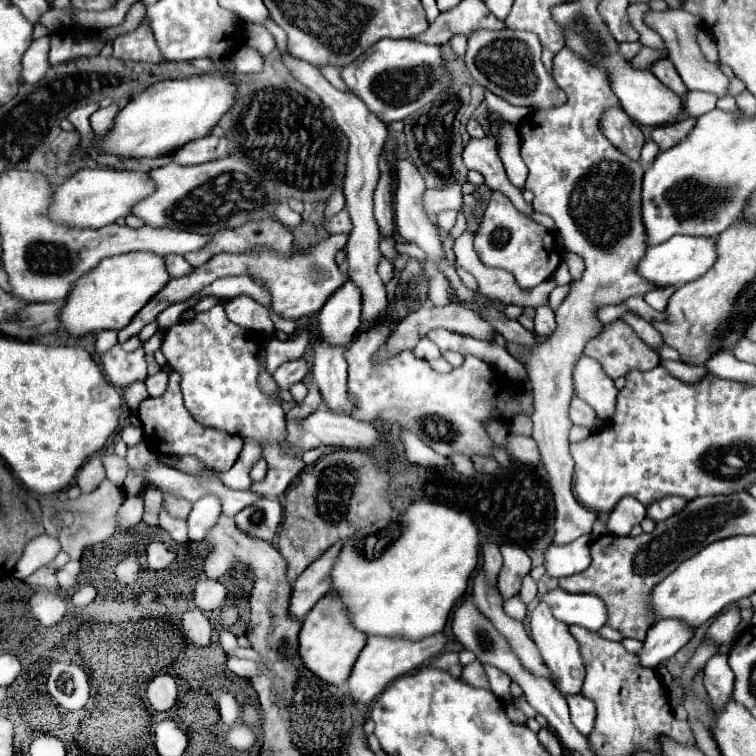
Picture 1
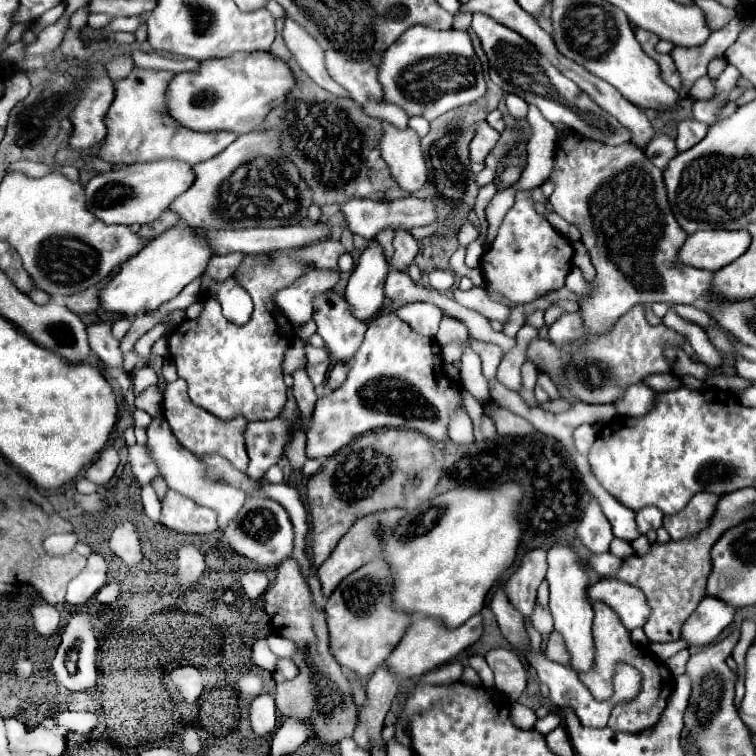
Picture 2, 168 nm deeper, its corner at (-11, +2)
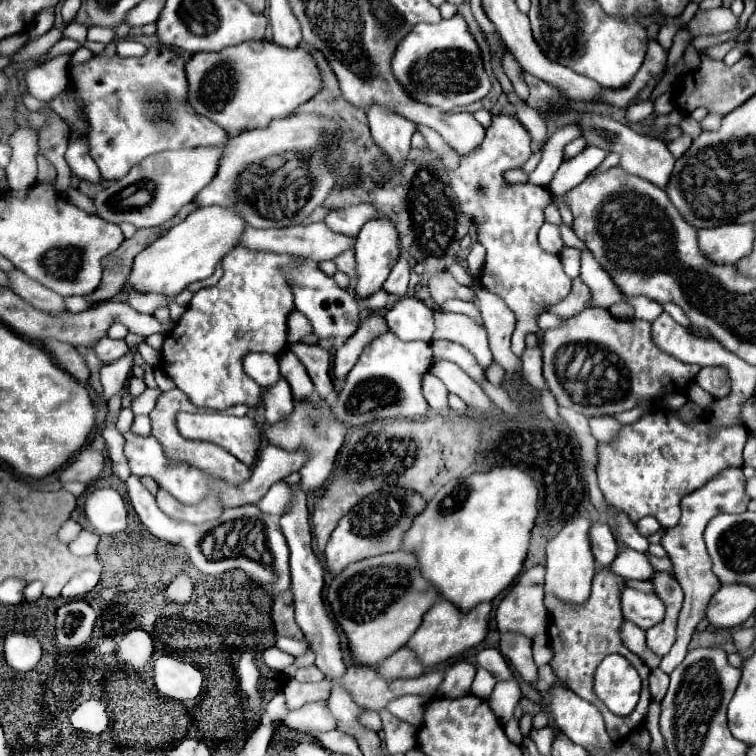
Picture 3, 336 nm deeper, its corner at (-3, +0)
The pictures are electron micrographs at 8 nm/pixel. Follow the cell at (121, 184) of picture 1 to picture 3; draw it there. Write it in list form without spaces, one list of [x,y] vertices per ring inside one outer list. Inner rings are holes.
[[[226,144],[198,146],[186,150],[160,152],[144,158],[128,172],[128,176],[124,176],[118,182],[110,182],[110,186],[98,192],[98,196],[94,198],[98,216],[114,224],[130,222],[136,228],[152,228],[168,222],[180,212],[184,204],[190,204],[196,198],[196,194],[212,182],[224,156],[224,148]],[[150,184],[154,184],[152,192],[148,192]]]

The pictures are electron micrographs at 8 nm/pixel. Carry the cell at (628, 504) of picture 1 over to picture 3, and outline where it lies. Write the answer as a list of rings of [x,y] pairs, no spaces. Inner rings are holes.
[[[646,516],[646,518],[642,518],[638,524],[636,524],[636,528],[638,528],[638,532],[642,534],[642,536],[652,536],[654,532],[658,532],[660,530],[660,524],[656,522],[656,518],[652,518],[652,516]]]

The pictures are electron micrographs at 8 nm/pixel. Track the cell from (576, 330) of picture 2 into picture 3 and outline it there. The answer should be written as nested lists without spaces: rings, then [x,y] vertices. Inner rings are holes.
[[[588,308],[556,330],[546,330],[542,340],[544,352],[544,378],[558,406],[572,408],[588,418],[592,416],[614,416],[636,408],[644,400],[662,398],[668,392],[686,392],[688,384],[696,380],[700,366],[690,366],[656,348],[650,338],[650,322],[646,320],[616,320],[606,308]]]

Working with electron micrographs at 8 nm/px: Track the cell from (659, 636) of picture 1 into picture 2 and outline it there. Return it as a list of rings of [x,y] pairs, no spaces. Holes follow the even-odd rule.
[[[710,596],[704,598],[696,610],[690,614],[690,618],[682,626],[682,640],[688,644],[688,648],[698,648],[714,642],[718,634],[732,624],[734,610],[726,604],[720,604],[720,600],[712,600]]]

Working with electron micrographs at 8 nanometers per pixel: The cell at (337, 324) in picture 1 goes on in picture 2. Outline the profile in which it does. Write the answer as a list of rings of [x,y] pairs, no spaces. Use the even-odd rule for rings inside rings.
[[[370,242],[370,246],[362,252],[352,276],[348,280],[344,298],[352,308],[352,316],[368,322],[384,302],[384,280],[390,272],[380,248]]]

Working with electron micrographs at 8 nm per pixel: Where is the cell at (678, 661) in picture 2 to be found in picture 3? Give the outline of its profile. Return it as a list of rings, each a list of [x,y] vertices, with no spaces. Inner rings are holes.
[[[726,468],[722,470],[718,476],[714,476],[712,480],[708,480],[700,490],[694,490],[692,494],[682,498],[682,518],[680,522],[666,530],[664,538],[662,538],[662,546],[666,548],[674,570],[676,570],[676,578],[684,590],[684,606],[680,610],[678,616],[678,628],[676,628],[676,642],[672,646],[672,650],[662,658],[660,662],[660,670],[670,674],[686,656],[688,652],[688,642],[698,626],[698,622],[706,616],[706,608],[710,598],[716,594],[716,590],[720,590],[720,580],[716,578],[716,574],[712,572],[712,558],[706,552],[706,544],[704,544],[704,530],[708,526],[708,522],[718,516],[720,512],[732,512],[732,514],[742,514],[746,512],[746,506],[750,502],[750,498],[744,494],[744,474],[742,468]]]

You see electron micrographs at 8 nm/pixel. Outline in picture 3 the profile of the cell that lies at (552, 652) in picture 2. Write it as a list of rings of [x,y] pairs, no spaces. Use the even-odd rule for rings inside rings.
[[[602,568],[596,572],[594,580],[592,580],[592,594],[584,604],[566,604],[562,600],[558,600],[552,594],[546,594],[544,604],[550,612],[550,642],[552,642],[552,650],[554,650],[554,658],[550,662],[552,670],[558,674],[560,680],[564,680],[568,684],[570,690],[574,690],[580,698],[592,702],[604,716],[606,722],[606,730],[608,734],[614,738],[614,742],[624,740],[632,730],[636,730],[638,726],[642,726],[646,710],[648,710],[648,702],[650,702],[650,692],[648,692],[648,676],[650,676],[650,668],[634,654],[630,652],[620,638],[620,624],[622,624],[622,606],[620,606],[620,590],[626,586],[624,578],[614,574],[610,568]],[[608,654],[622,654],[624,658],[628,658],[632,662],[632,666],[642,672],[642,694],[640,694],[640,702],[636,706],[636,710],[630,716],[616,716],[612,714],[594,694],[592,682],[594,682],[594,670],[598,668],[598,664],[608,656]]]

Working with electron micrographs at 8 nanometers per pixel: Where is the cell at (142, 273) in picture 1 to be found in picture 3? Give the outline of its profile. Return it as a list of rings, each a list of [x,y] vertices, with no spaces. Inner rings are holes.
[[[224,206],[198,208],[184,222],[170,228],[152,246],[148,246],[136,256],[132,274],[128,276],[128,286],[140,292],[158,292],[164,296],[176,296],[190,282],[198,282],[212,276],[222,258],[240,244],[244,228],[246,222],[236,210]]]

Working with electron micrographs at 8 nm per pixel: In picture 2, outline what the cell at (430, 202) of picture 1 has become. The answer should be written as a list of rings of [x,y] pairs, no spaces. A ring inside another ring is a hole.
[[[408,196],[408,198],[400,198],[400,200],[392,200],[390,204],[384,202],[376,202],[376,200],[350,200],[342,206],[342,212],[346,216],[348,228],[352,230],[352,234],[358,234],[366,240],[372,240],[372,236],[376,236],[376,232],[380,232],[380,228],[396,228],[396,224],[404,224],[404,228],[416,228],[416,226],[428,226],[438,218],[436,206],[432,200],[422,200],[416,196]]]

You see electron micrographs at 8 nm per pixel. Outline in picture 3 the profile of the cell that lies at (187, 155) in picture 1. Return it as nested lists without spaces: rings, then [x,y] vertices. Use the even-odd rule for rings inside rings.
[[[164,44],[148,48],[148,52],[140,58],[122,58],[118,54],[110,58],[92,56],[88,62],[74,64],[68,76],[76,102],[78,104],[82,102],[82,114],[84,114],[82,118],[88,124],[88,134],[86,134],[88,146],[104,180],[124,178],[132,166],[136,166],[150,154],[164,150],[178,150],[178,148],[224,144],[228,138],[228,134],[220,126],[200,116],[188,104],[188,80],[184,72],[184,60]]]

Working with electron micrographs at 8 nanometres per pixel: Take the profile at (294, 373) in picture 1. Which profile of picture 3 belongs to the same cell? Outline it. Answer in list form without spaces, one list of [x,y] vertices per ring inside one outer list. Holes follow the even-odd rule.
[[[296,344],[296,346],[290,346],[290,350],[306,366],[316,392],[322,398],[326,398],[334,390],[332,376],[330,376],[330,352],[320,348],[318,344]]]

